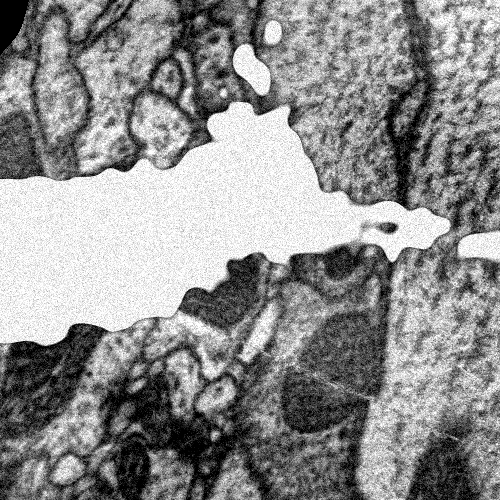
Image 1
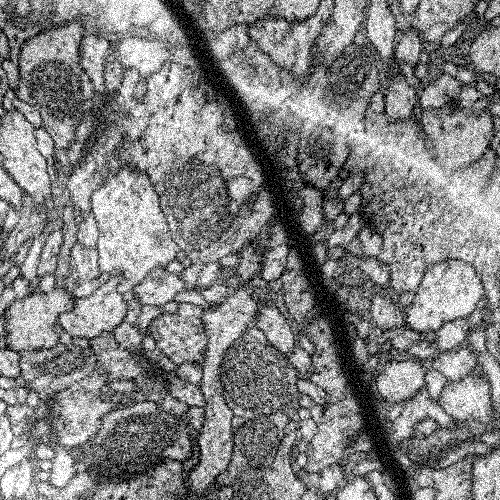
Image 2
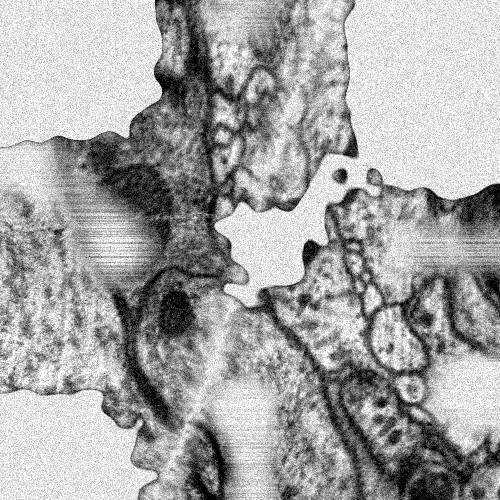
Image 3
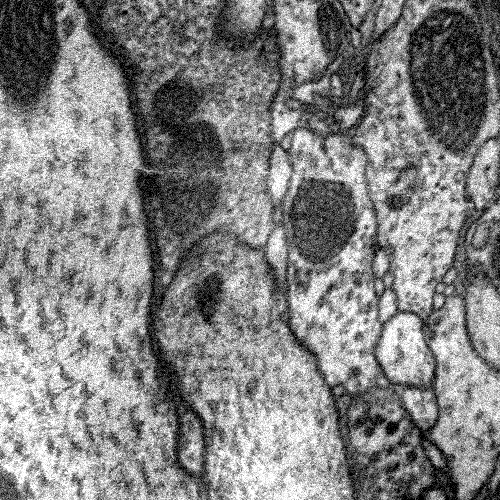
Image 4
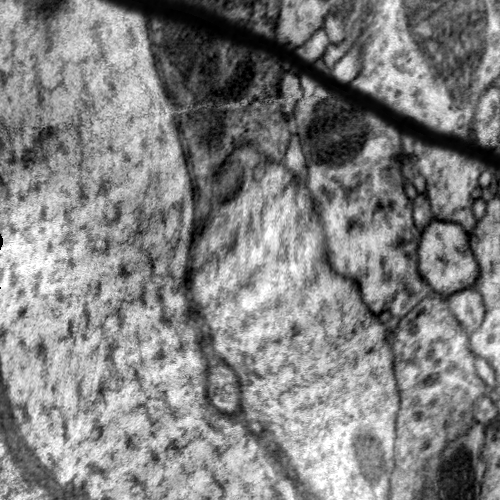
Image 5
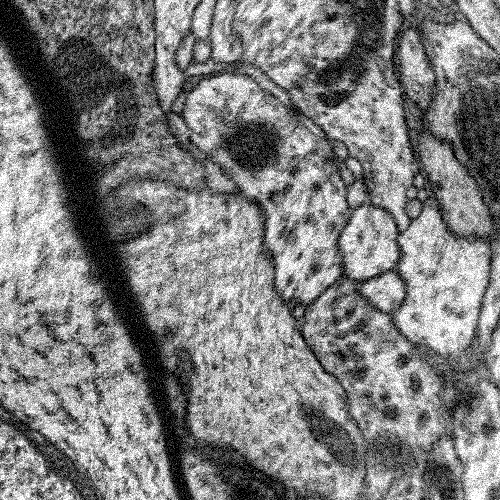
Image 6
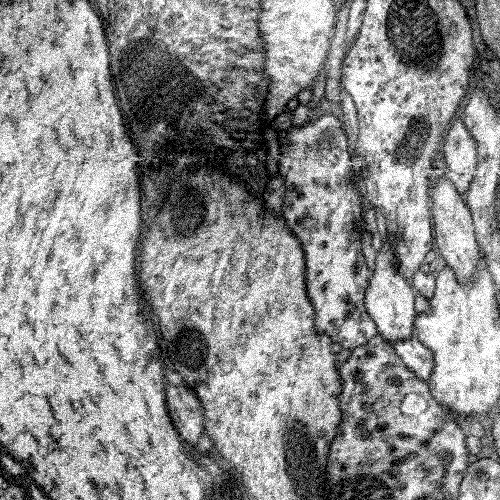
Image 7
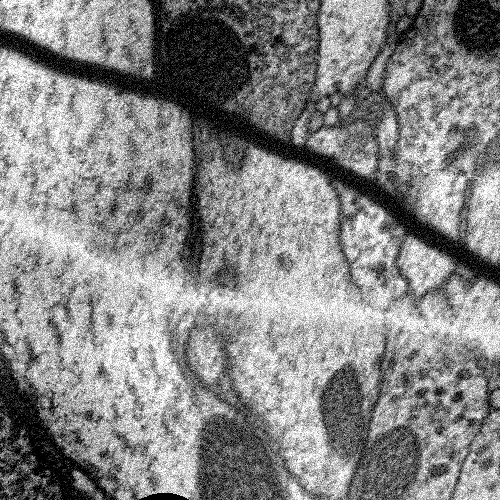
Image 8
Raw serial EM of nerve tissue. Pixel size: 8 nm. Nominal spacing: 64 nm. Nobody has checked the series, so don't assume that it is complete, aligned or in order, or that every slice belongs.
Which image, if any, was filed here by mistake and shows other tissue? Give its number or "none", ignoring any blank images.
2

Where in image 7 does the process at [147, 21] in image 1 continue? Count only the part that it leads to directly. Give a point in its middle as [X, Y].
[466, 335]

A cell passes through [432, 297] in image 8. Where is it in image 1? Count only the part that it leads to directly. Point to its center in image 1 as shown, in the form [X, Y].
[166, 78]

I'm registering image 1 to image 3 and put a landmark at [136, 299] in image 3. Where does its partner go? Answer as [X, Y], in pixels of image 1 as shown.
[368, 298]

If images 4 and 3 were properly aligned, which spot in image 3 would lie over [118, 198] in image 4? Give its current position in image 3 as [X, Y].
[71, 256]

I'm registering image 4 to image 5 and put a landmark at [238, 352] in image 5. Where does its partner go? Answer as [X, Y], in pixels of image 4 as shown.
[202, 392]

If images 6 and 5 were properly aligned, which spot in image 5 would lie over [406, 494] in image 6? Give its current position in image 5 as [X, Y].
[421, 498]

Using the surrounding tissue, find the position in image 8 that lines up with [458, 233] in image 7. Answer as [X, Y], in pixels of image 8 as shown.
[490, 243]

